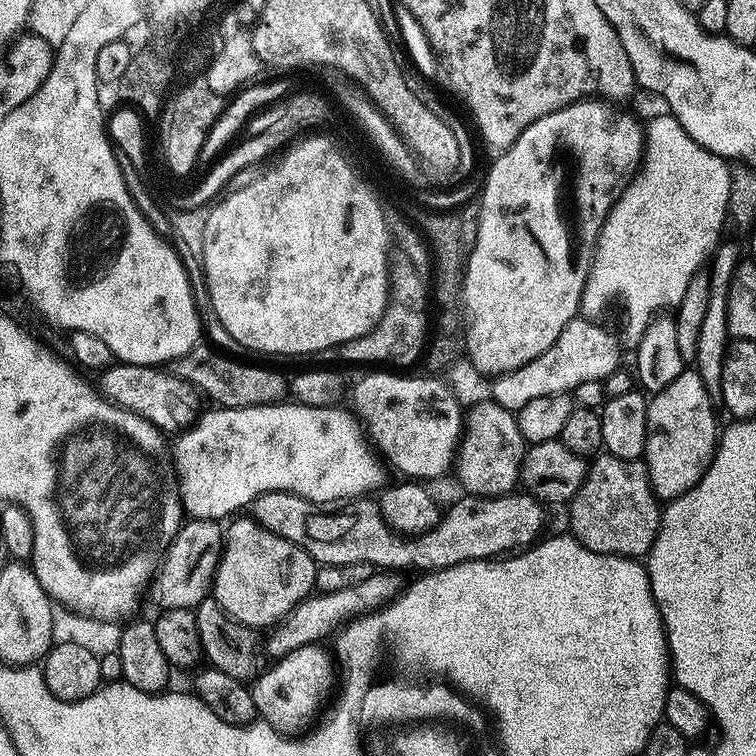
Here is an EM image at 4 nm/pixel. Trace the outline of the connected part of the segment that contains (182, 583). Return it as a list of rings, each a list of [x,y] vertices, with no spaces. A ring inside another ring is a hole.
[[[189,519],[181,523],[178,531],[171,537],[154,576],[159,607],[195,609],[197,604],[201,604],[209,595],[221,547],[222,528],[217,521]]]

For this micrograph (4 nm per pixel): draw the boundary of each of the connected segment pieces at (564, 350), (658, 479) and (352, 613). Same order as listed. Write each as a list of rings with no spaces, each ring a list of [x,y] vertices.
[[[588,318],[571,320],[558,334],[554,346],[538,358],[526,362],[522,367],[497,375],[490,392],[491,400],[502,406],[510,413],[519,412],[530,398],[542,398],[546,394],[555,392],[571,393],[580,383],[587,380],[603,381],[620,364],[620,350],[612,341],[611,336],[604,328],[599,328],[599,323]]]
[[[685,370],[661,392],[651,393],[648,401],[648,433],[643,462],[648,467],[652,491],[661,501],[667,502],[679,496],[708,469],[708,463],[716,453],[718,427],[717,405],[706,394],[706,386],[695,370]]]
[[[376,570],[373,571],[370,578],[366,578],[349,588],[333,592],[320,592],[309,596],[284,617],[288,624],[284,623],[284,628],[280,628],[280,632],[274,632],[276,636],[273,636],[270,631],[267,633],[266,638],[272,642],[272,651],[269,652],[268,656],[270,657],[274,652],[281,652],[283,656],[288,655],[291,651],[319,641],[318,638],[321,634],[326,633],[332,627],[335,629],[352,617],[359,617],[365,613],[375,613],[377,610],[383,609],[398,592],[395,582],[388,580],[388,576],[387,571]]]

